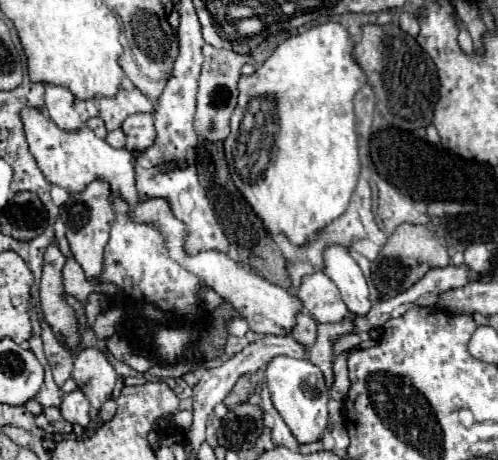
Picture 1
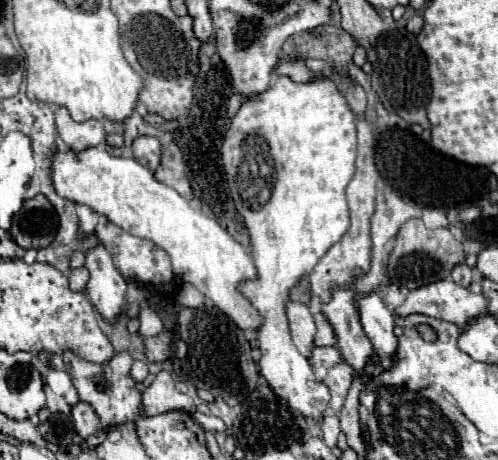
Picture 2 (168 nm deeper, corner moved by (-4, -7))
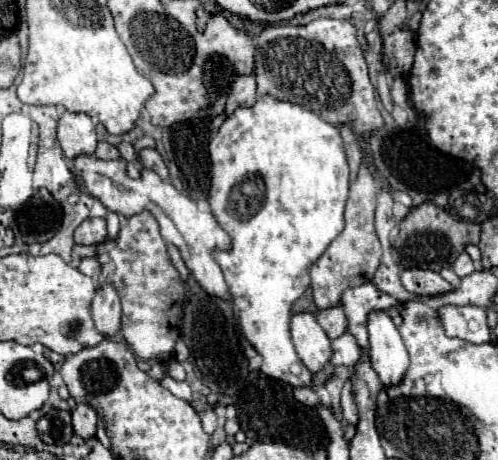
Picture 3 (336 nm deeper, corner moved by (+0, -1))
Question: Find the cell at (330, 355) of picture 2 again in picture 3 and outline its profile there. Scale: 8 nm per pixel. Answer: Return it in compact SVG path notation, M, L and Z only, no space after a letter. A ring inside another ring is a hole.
M344 333L332 339L332 359L330 365L354 365L356 357L360 357L360 347L350 333Z

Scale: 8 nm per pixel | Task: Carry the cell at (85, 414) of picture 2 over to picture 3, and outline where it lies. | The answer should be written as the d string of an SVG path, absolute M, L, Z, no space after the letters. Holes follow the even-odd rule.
M78 403L76 409L72 409L72 425L74 425L74 433L88 439L94 437L96 433L96 411L86 405L86 403Z

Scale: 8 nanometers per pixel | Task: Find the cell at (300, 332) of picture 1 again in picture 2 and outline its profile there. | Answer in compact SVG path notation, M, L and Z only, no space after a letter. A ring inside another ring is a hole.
M316 313L314 319L316 319L316 327L318 327L314 345L316 345L316 347L322 347L322 345L336 345L336 335L334 335L332 325L328 323L326 315L324 315L324 313Z

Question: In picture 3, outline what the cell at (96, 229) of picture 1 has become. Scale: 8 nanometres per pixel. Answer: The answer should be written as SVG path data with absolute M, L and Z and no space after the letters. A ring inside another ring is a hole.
M108 283L96 285L96 295L92 299L92 319L96 323L96 329L104 337L112 337L120 329L120 317L122 305L118 291Z

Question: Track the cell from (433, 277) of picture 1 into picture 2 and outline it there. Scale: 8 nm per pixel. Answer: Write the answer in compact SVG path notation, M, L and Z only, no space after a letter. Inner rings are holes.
M456 265L456 267L452 269L452 279L454 279L458 285L468 287L470 281L474 279L474 271L472 271L468 265Z

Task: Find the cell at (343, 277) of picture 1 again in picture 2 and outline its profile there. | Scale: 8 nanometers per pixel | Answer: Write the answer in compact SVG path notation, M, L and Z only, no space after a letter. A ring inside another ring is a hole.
M378 293L356 295L360 321L370 337L382 369L392 369L396 363L398 337L394 335L394 315L386 309Z

